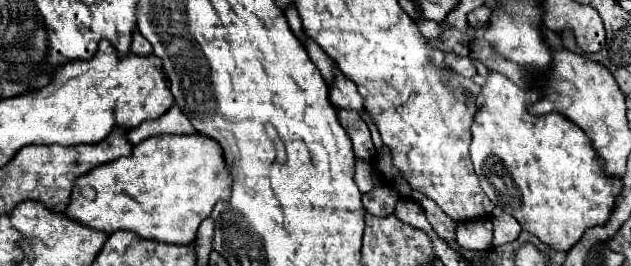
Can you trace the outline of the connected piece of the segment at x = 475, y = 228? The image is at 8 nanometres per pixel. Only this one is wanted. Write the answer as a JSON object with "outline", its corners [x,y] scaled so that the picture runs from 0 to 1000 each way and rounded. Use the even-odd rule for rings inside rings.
{"outline":[[[775,820],[765,827],[740,827],[724,842],[721,902],[731,932],[740,940],[778,940],[781,910],[781,842]]]}

